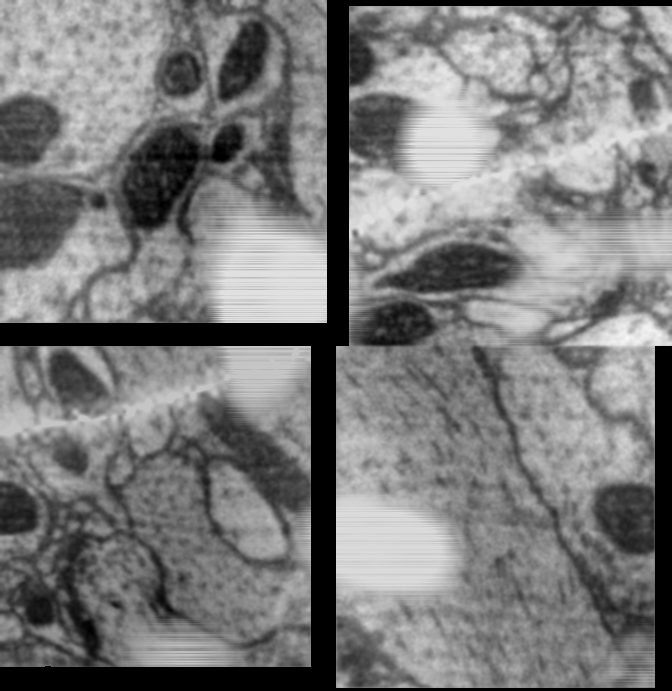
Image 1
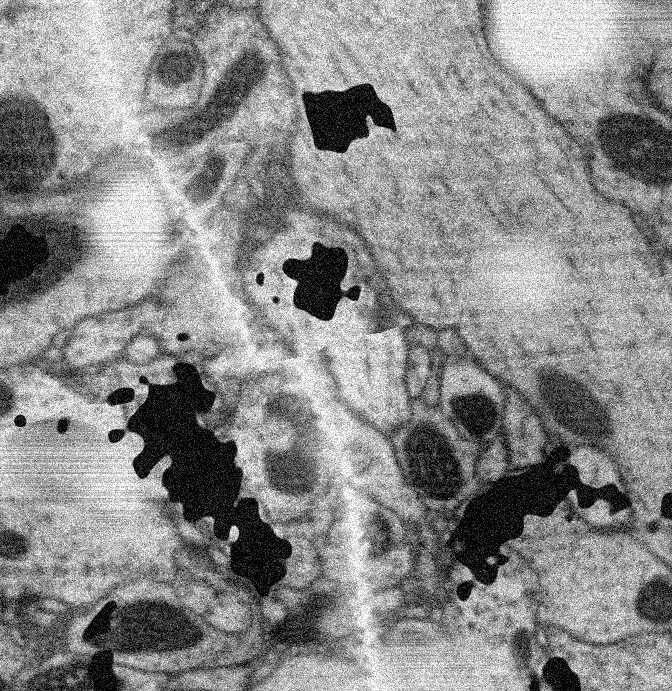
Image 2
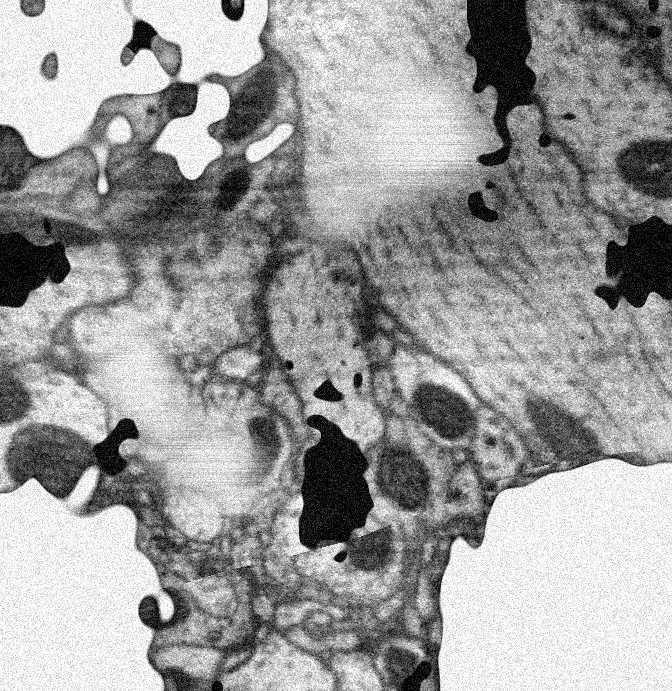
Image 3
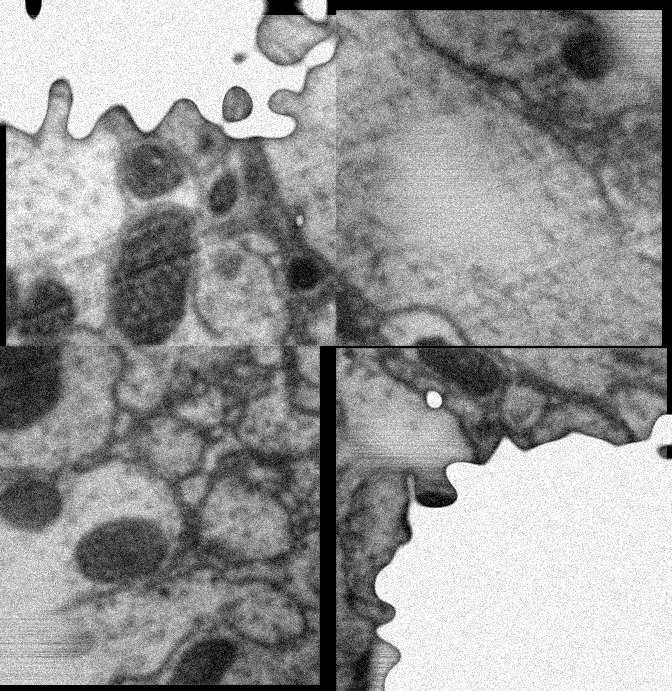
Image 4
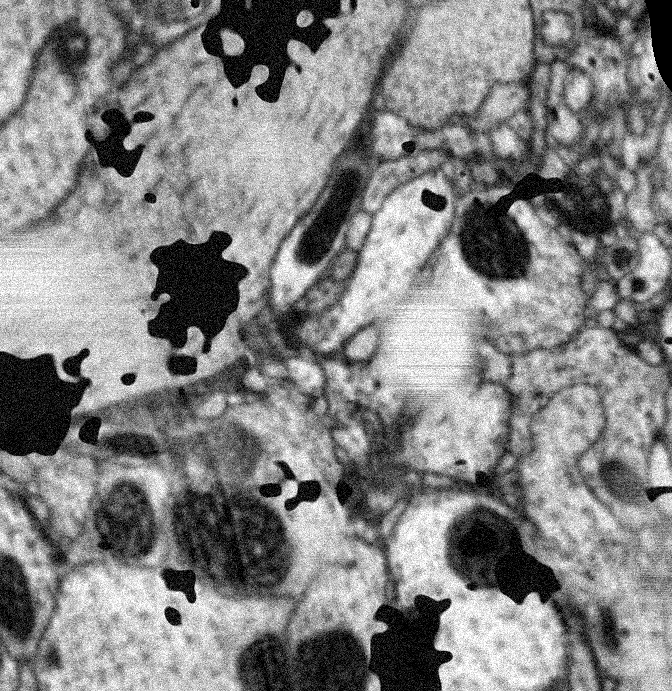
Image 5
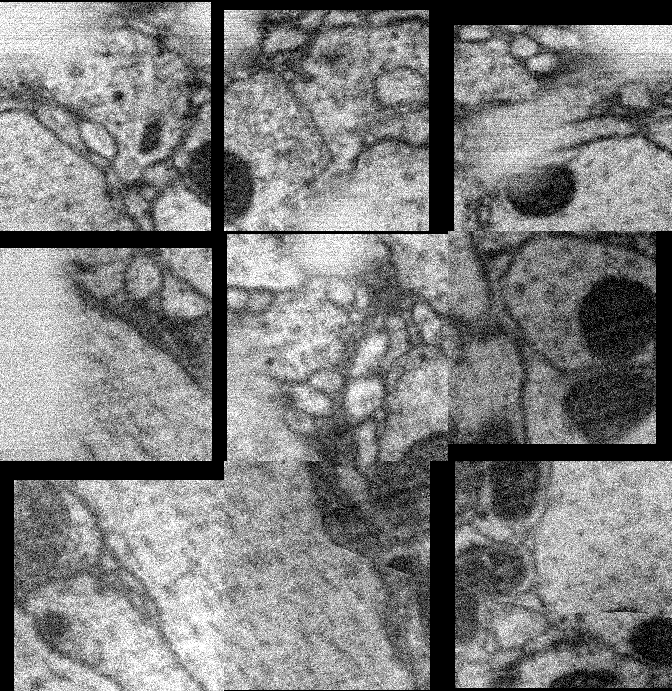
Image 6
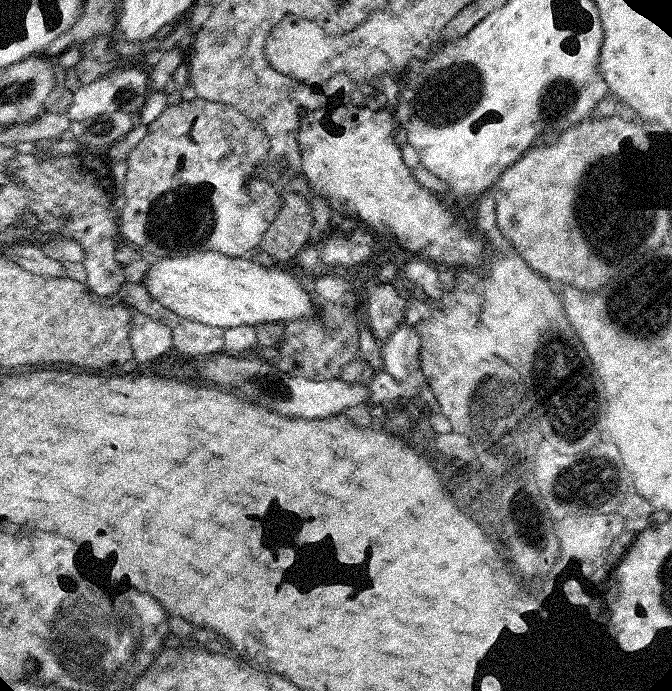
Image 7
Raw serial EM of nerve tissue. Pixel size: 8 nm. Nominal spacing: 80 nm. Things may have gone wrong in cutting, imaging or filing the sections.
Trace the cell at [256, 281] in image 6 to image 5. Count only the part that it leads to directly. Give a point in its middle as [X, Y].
[404, 231]

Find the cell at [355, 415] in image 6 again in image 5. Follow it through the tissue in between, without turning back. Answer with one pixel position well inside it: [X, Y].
[309, 377]

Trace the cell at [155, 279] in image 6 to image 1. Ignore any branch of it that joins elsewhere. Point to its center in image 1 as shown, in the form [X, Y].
[149, 425]

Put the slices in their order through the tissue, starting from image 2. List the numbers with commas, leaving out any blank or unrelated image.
2, 3, 1, 4, 5, 7, 6

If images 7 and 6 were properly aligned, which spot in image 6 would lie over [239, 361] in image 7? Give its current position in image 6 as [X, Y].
[202, 336]

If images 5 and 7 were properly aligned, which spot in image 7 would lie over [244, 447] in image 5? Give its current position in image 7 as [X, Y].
[490, 396]

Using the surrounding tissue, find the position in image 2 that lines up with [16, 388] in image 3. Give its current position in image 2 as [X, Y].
[6, 389]

